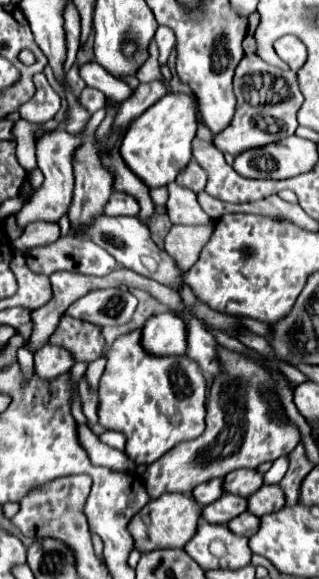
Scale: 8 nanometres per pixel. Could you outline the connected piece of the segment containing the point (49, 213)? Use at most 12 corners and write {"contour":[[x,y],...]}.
{"contour":[[98,110],[86,136],[58,128],[36,142],[42,188],[16,214],[18,224],[60,222],[68,214],[72,154],[92,138]]}

